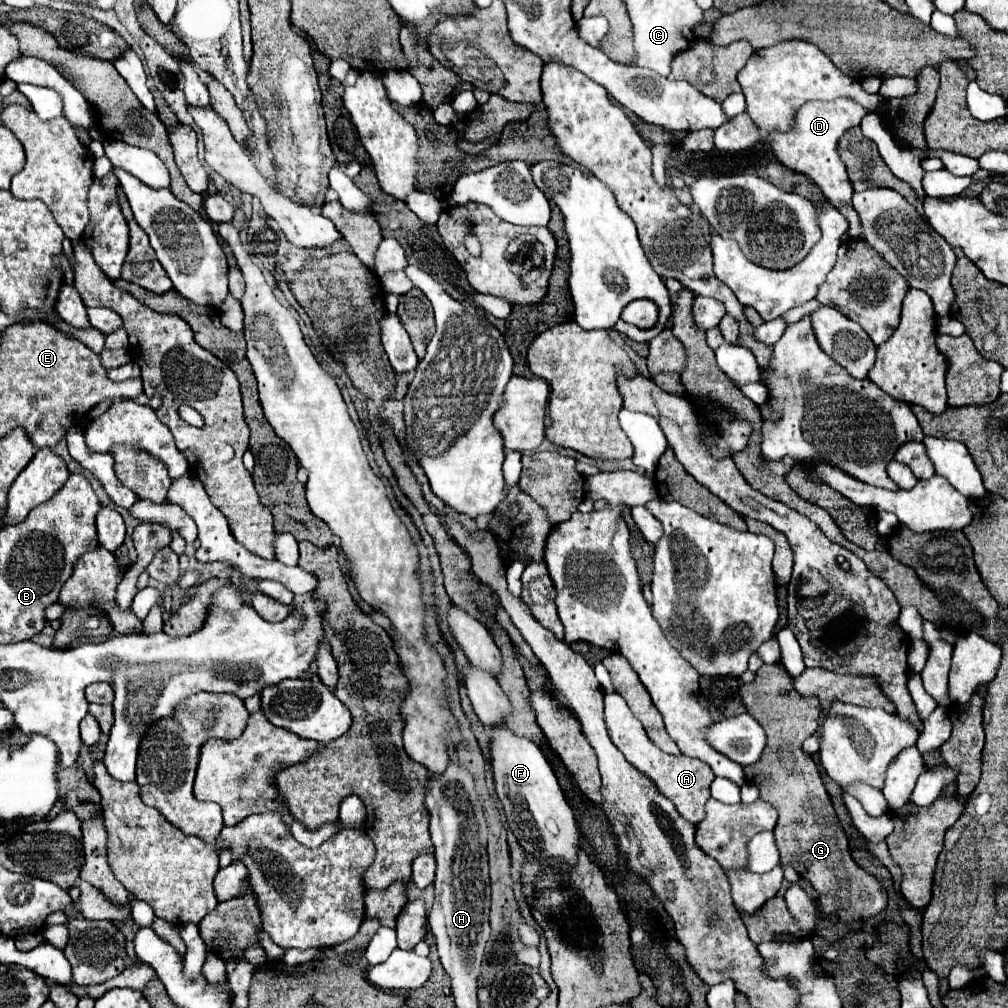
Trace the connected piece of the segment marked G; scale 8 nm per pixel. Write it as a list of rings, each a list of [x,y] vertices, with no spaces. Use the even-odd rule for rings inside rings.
[[[783,664],[761,666],[755,680],[739,688],[739,696],[747,712],[767,734],[763,756],[755,764],[745,766],[745,778],[759,788],[761,800],[773,804],[779,812],[779,822],[773,832],[781,864],[793,864],[799,876],[813,884],[821,894],[819,906],[827,914],[835,914],[841,920],[859,920],[883,912],[887,906],[887,894],[877,878],[853,862],[845,832],[841,830],[829,794],[823,788],[819,770],[813,758],[801,750],[801,742],[813,736],[819,728],[821,710],[817,696],[799,694],[793,688],[793,676]]]

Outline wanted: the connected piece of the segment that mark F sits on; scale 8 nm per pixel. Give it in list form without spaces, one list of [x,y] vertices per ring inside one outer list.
[[[503,724],[493,726],[489,730],[491,730],[489,752],[495,792],[503,804],[507,824],[517,836],[521,848],[539,860],[559,858],[569,864],[575,864],[579,848],[577,822],[571,806],[567,804],[561,792],[557,776],[549,766],[547,758],[543,756],[541,748],[533,740],[511,732]]]

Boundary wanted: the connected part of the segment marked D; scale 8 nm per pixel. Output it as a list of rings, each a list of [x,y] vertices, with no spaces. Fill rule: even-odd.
[[[835,98],[831,102],[807,102],[797,110],[795,124],[789,132],[769,130],[763,136],[763,144],[767,144],[771,148],[777,162],[781,162],[785,168],[805,174],[809,180],[813,180],[819,186],[819,190],[823,192],[823,196],[849,220],[851,238],[861,236],[861,222],[851,204],[853,188],[847,178],[845,164],[837,156],[837,144],[847,130],[859,126],[859,122],[865,114],[867,114],[867,110],[851,98]]]

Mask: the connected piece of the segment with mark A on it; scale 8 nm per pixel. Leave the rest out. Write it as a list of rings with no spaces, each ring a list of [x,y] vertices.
[[[605,694],[605,722],[607,722],[613,744],[625,754],[625,758],[637,770],[641,770],[649,778],[653,778],[653,782],[657,784],[661,794],[665,794],[669,800],[673,800],[673,804],[677,806],[677,810],[679,810],[679,814],[683,818],[687,818],[693,824],[699,824],[703,820],[703,816],[705,816],[703,806],[709,800],[709,786],[715,780],[709,764],[705,764],[705,762],[701,762],[697,758],[689,758],[685,754],[673,756],[673,754],[665,754],[663,750],[659,750],[647,738],[641,722],[633,716],[627,702],[619,694]]]

